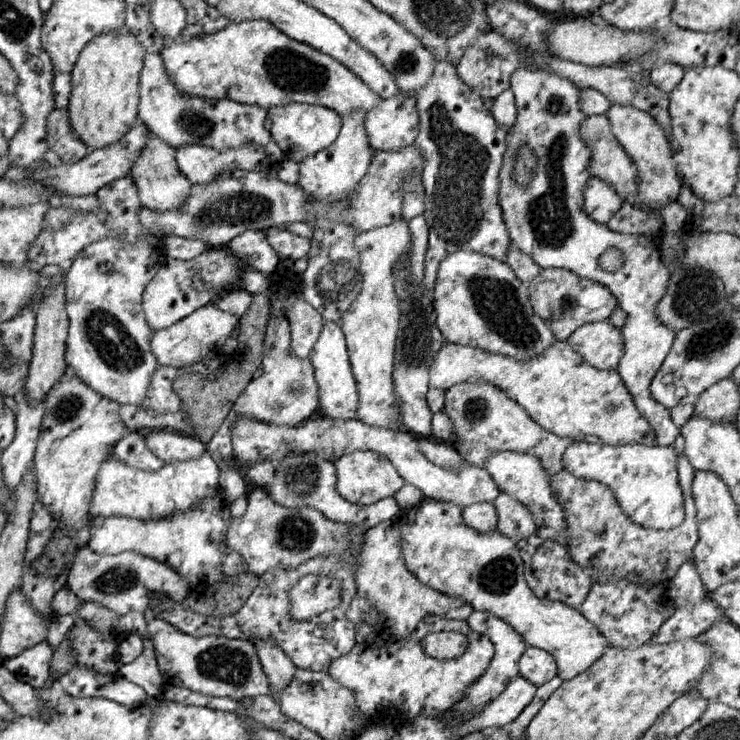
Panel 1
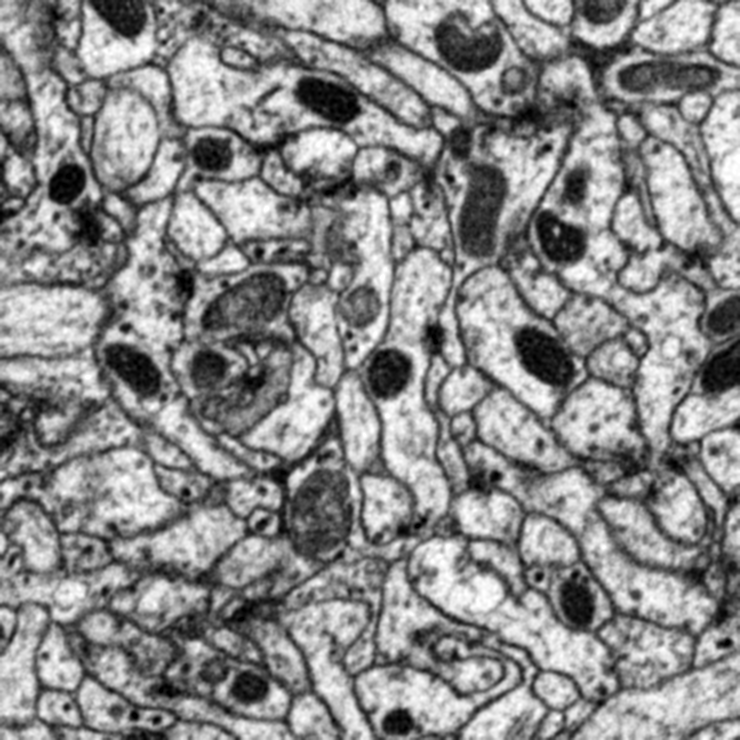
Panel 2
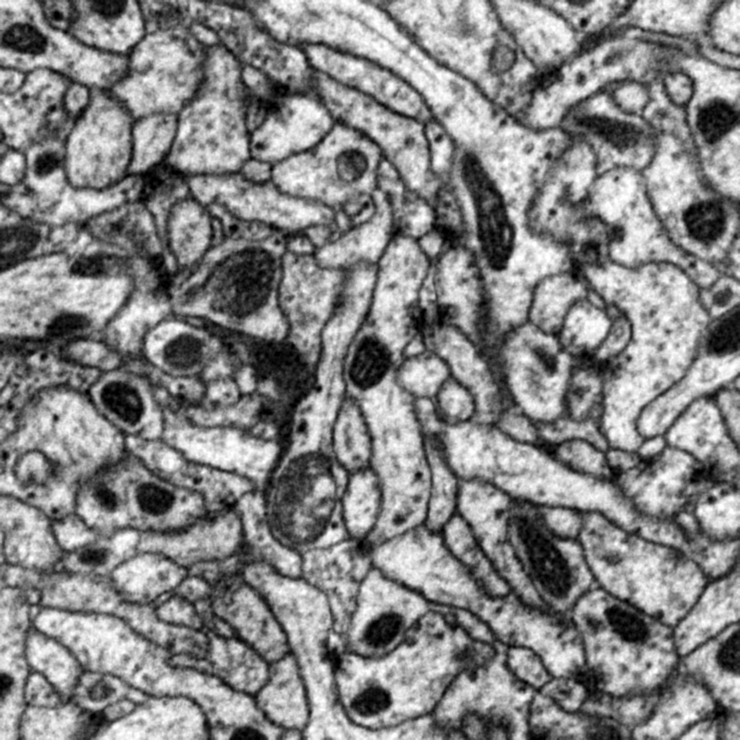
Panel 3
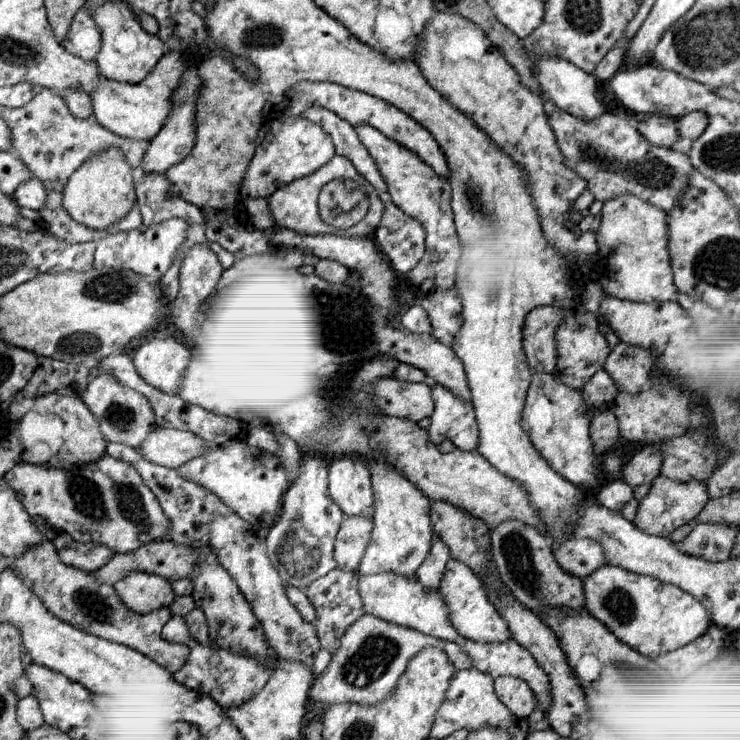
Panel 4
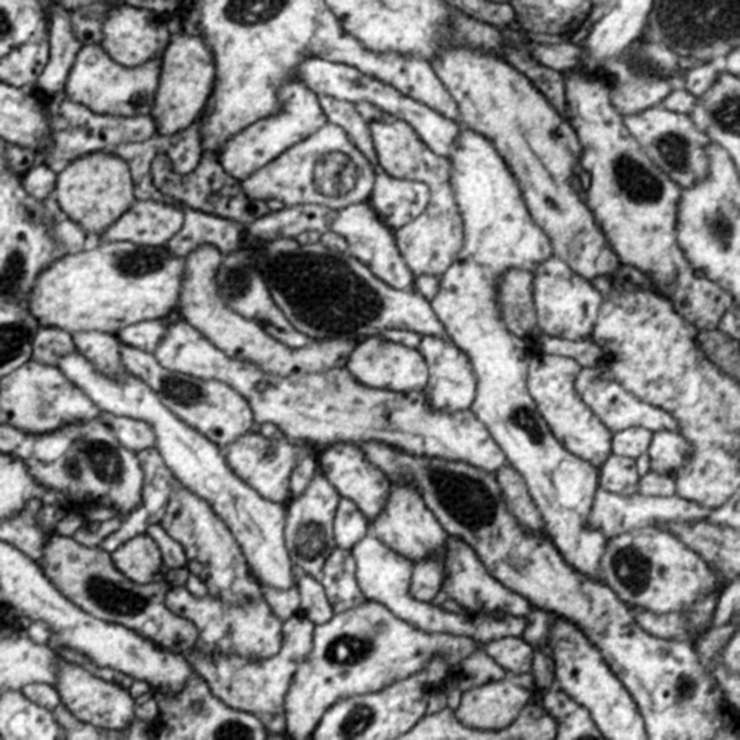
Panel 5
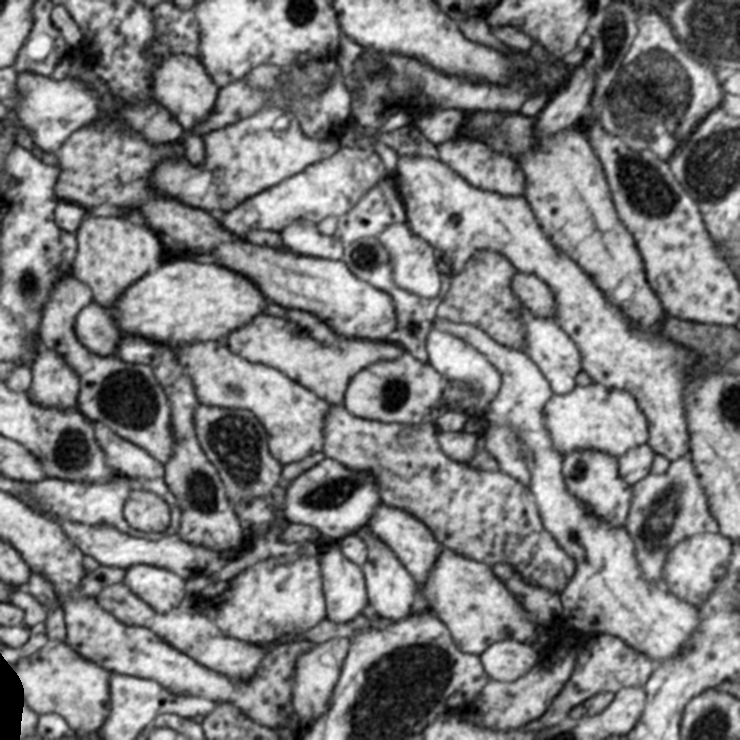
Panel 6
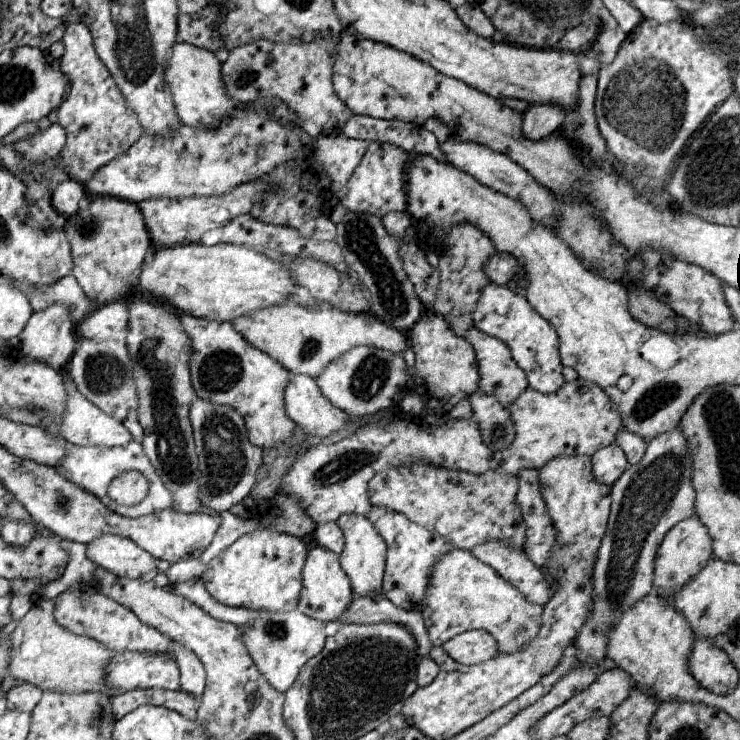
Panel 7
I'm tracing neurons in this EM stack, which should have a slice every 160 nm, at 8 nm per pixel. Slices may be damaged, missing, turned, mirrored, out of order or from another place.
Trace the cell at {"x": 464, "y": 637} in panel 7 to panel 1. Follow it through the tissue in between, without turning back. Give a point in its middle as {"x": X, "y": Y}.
{"x": 538, "y": 666}

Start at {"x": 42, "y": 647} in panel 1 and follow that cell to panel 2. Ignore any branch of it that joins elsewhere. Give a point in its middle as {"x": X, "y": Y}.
{"x": 54, "y": 708}

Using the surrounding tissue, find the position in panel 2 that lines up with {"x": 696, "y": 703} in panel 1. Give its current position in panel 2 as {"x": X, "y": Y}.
{"x": 720, "y": 730}

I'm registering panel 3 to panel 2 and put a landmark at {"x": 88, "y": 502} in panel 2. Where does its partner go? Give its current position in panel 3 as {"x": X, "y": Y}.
{"x": 69, "y": 482}

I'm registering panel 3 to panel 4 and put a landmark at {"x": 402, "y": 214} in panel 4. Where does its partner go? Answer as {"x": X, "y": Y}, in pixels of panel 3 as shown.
{"x": 396, "y": 184}

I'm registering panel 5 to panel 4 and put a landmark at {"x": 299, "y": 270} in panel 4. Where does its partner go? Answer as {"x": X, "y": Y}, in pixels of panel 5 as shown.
{"x": 295, "y": 243}

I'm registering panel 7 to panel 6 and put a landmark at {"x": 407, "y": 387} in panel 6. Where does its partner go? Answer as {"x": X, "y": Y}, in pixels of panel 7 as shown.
{"x": 390, "y": 372}

